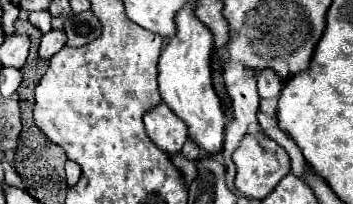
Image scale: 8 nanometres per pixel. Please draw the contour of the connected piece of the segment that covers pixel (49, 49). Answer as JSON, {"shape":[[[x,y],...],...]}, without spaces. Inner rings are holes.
{"shape":[[[51,30],[49,34],[45,34],[41,38],[37,54],[39,54],[41,60],[51,60],[53,54],[59,52],[63,46],[65,46],[65,36],[61,34],[61,30]]]}

